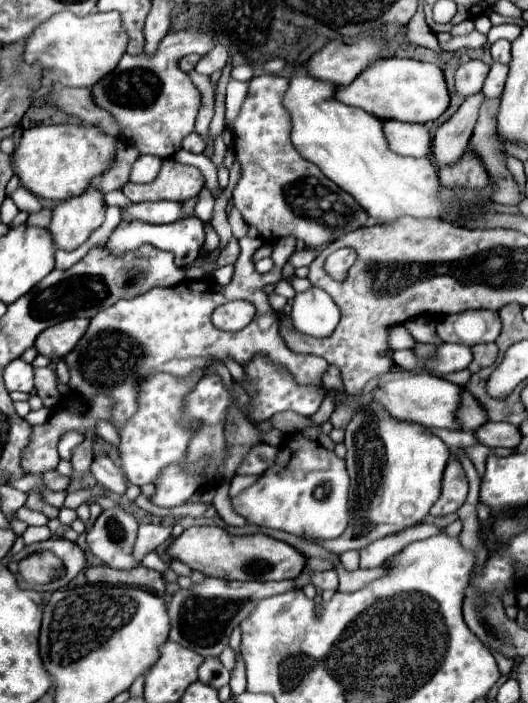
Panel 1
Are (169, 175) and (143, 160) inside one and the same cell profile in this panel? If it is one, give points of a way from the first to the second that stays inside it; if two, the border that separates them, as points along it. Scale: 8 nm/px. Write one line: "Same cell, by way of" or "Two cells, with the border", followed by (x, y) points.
Two cells, with the border (129, 182), (134, 182), (137, 184), (152, 182), (160, 172), (162, 160)

